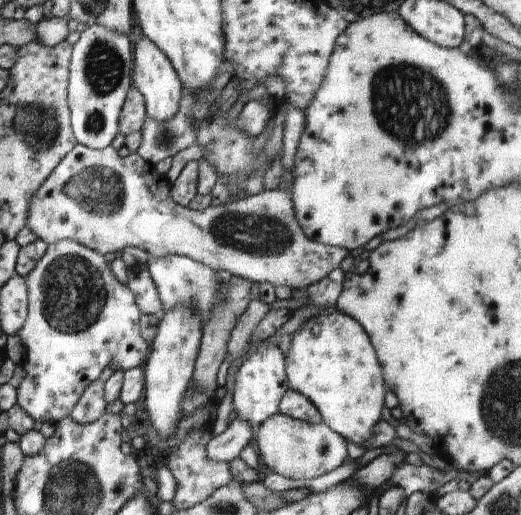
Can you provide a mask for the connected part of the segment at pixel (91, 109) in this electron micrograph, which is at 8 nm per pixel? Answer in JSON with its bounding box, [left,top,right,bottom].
[67,25,133,150]

